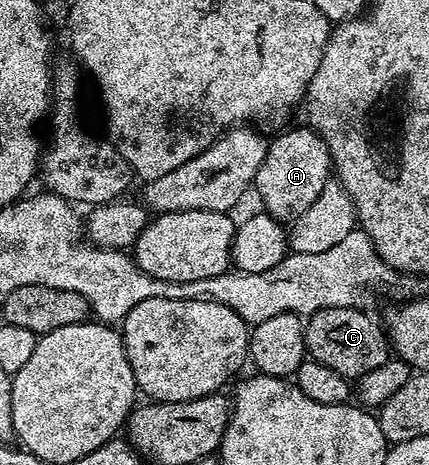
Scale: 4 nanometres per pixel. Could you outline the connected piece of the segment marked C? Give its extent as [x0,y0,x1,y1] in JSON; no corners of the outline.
[304,306,390,380]

